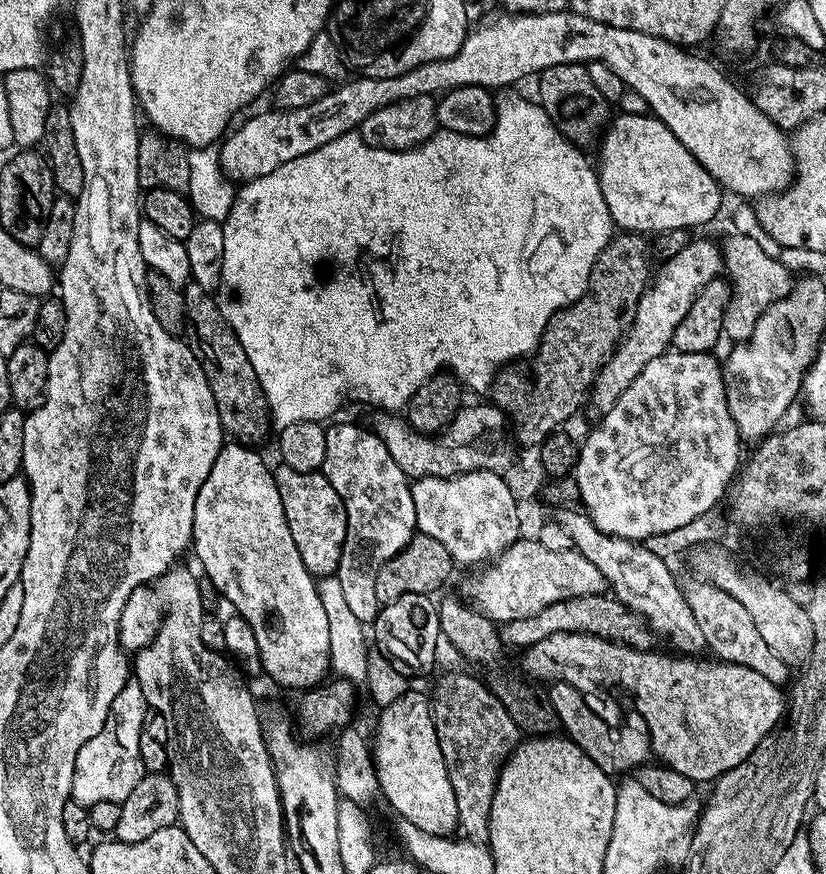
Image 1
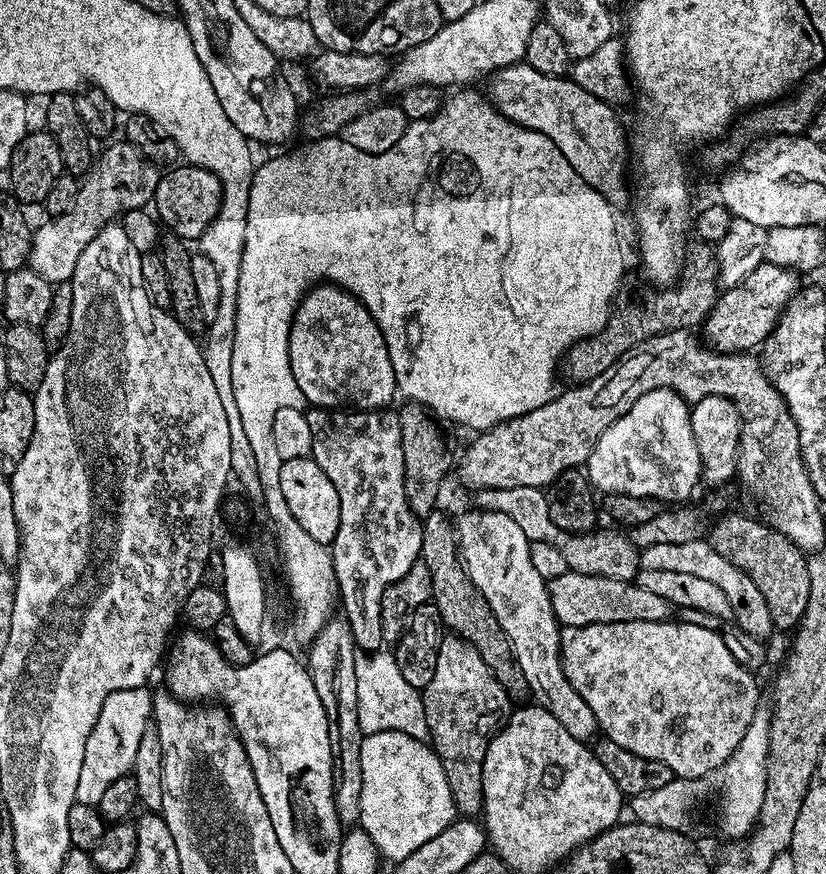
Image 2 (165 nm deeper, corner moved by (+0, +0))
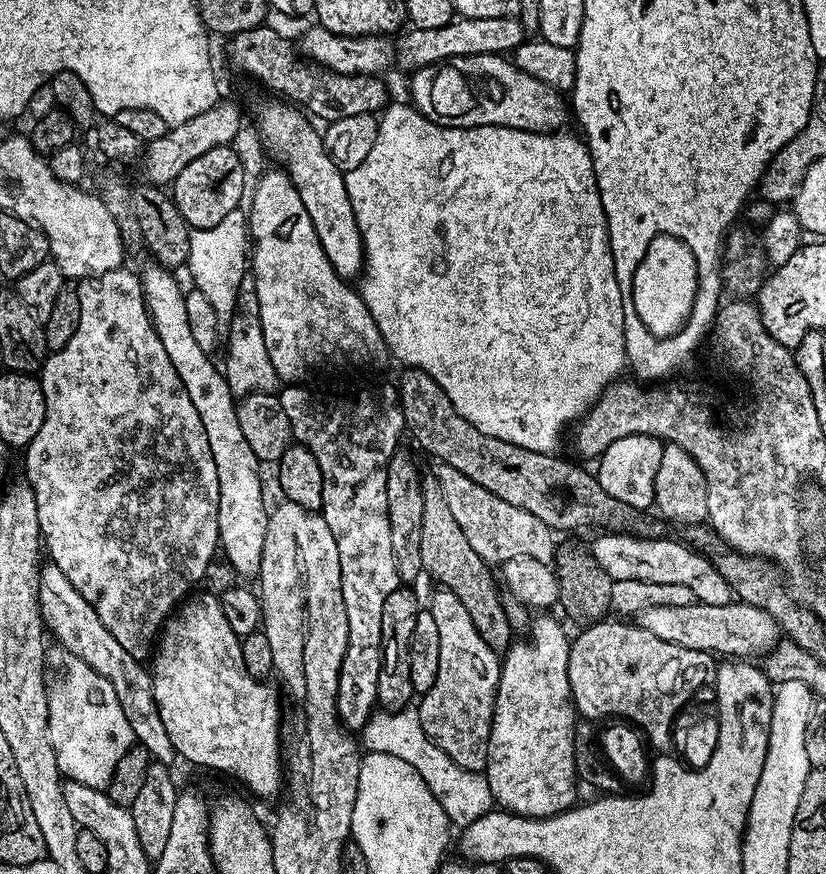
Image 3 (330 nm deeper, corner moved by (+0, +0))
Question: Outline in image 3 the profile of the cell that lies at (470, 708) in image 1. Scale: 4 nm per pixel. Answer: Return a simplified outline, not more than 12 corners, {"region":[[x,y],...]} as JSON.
{"region":[[437,587],[438,678],[422,729],[462,770],[488,766],[501,657]]}

